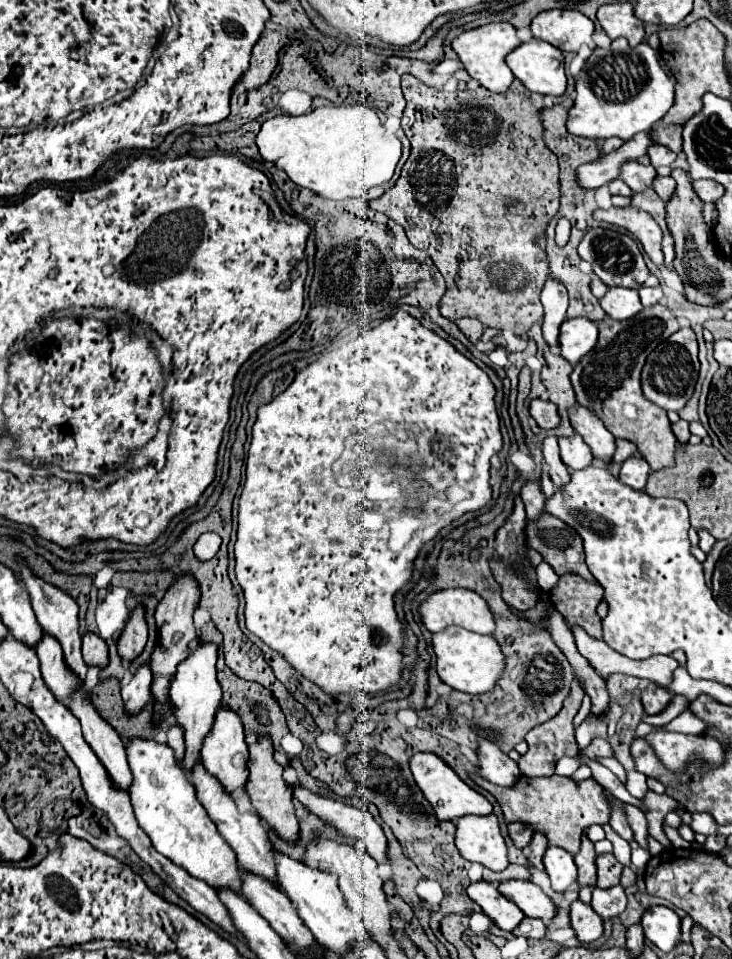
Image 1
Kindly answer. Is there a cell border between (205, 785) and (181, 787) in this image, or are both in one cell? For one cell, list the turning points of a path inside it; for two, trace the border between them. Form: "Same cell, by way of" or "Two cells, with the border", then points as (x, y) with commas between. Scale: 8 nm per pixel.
Two cells, with the border (184, 770), (185, 776), (190, 780), (195, 789), (197, 798), (201, 801), (204, 809), (206, 809), (208, 817), (214, 822), (220, 835), (223, 837)

